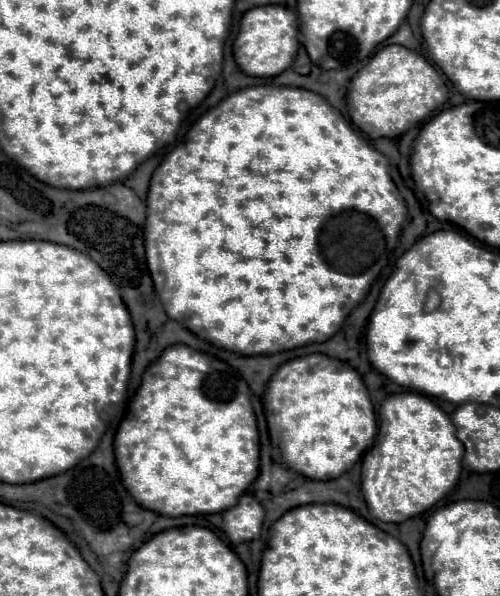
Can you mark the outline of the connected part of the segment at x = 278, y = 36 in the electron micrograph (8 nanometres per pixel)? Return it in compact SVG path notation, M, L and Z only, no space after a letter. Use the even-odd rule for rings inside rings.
M279 4L257 6L245 12L239 24L239 34L233 42L233 56L237 66L249 76L277 76L287 70L297 54L297 16Z

